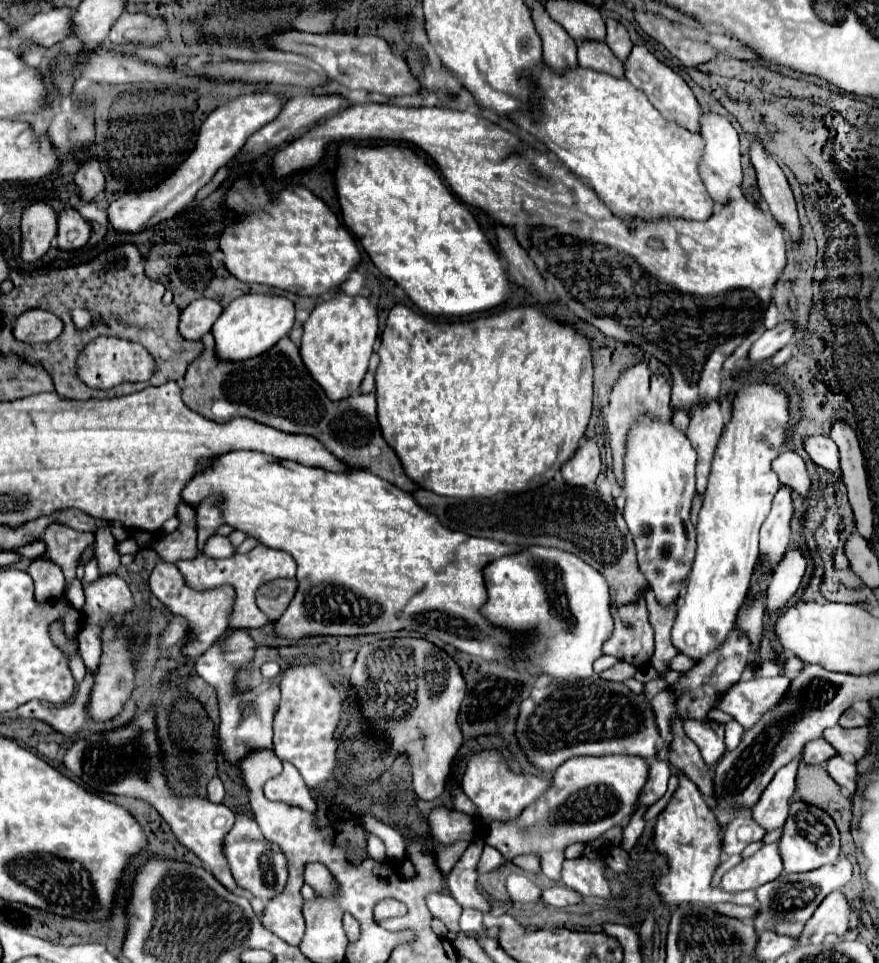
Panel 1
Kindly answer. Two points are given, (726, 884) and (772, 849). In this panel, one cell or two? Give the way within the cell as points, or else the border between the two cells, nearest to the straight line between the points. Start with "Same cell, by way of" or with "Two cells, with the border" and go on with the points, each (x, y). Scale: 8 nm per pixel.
Same cell, by way of (743, 886), (748, 874), (763, 861)

